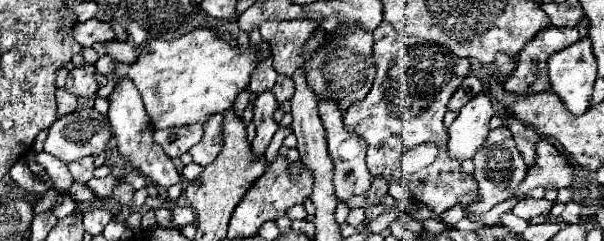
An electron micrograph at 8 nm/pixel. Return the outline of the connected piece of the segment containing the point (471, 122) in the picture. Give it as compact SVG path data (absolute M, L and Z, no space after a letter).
M480 93L472 103L458 113L454 123L448 127L448 155L458 163L472 159L484 145L490 133L490 119L494 115L492 101L486 93Z

